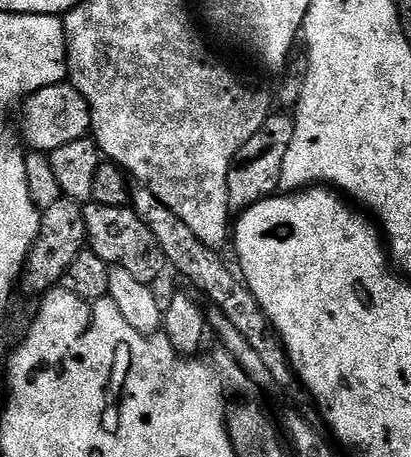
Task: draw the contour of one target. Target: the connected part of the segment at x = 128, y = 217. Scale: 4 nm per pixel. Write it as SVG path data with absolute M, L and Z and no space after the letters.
M89 201L83 204L83 209L90 250L102 257L102 261L106 261L109 267L127 269L131 275L138 277L138 281L155 284L155 279L166 271L166 264L158 241L154 241L154 233L146 229L142 217L138 217L138 213L134 213L128 205L115 207Z

